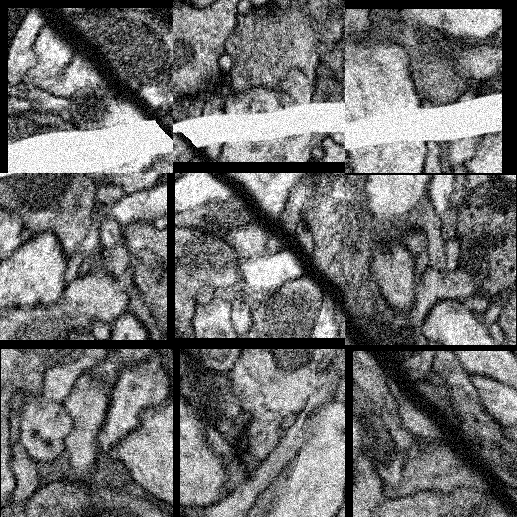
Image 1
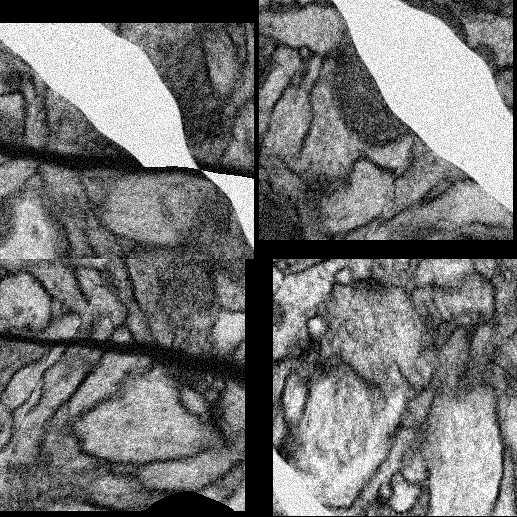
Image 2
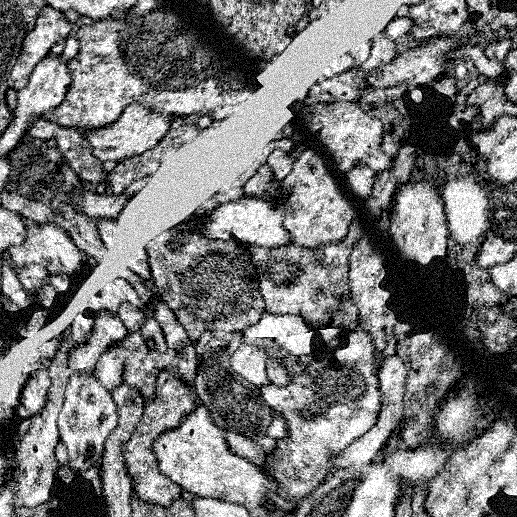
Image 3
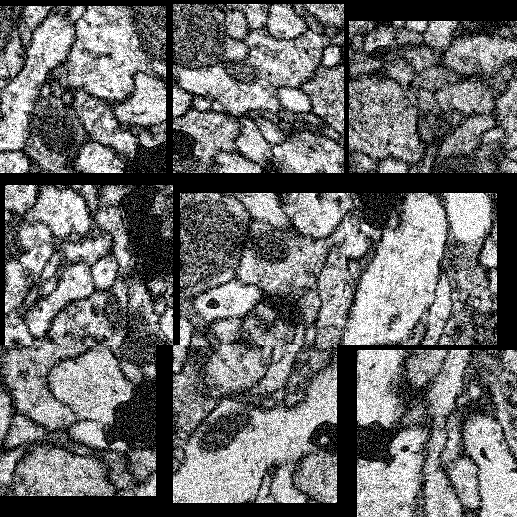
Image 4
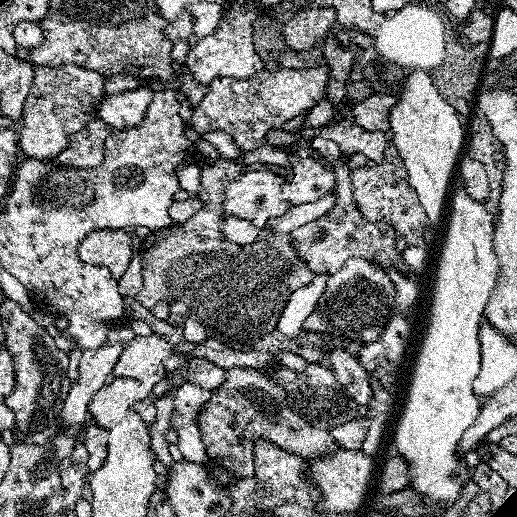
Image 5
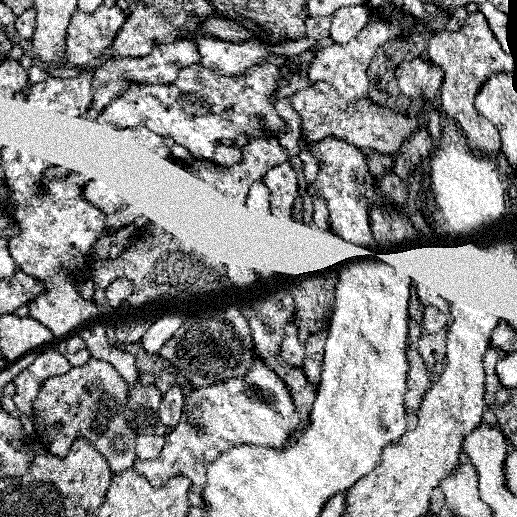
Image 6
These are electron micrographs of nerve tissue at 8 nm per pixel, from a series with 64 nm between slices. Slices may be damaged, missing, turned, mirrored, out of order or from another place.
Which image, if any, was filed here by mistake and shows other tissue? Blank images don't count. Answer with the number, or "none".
none

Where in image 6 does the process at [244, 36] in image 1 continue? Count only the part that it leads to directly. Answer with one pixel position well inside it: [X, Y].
[366, 125]

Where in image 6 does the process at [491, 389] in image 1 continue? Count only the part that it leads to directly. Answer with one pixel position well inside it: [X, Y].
[461, 488]

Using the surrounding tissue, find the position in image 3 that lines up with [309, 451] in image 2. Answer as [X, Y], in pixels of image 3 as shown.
[298, 191]

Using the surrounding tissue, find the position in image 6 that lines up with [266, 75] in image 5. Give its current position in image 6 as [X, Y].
[360, 98]

